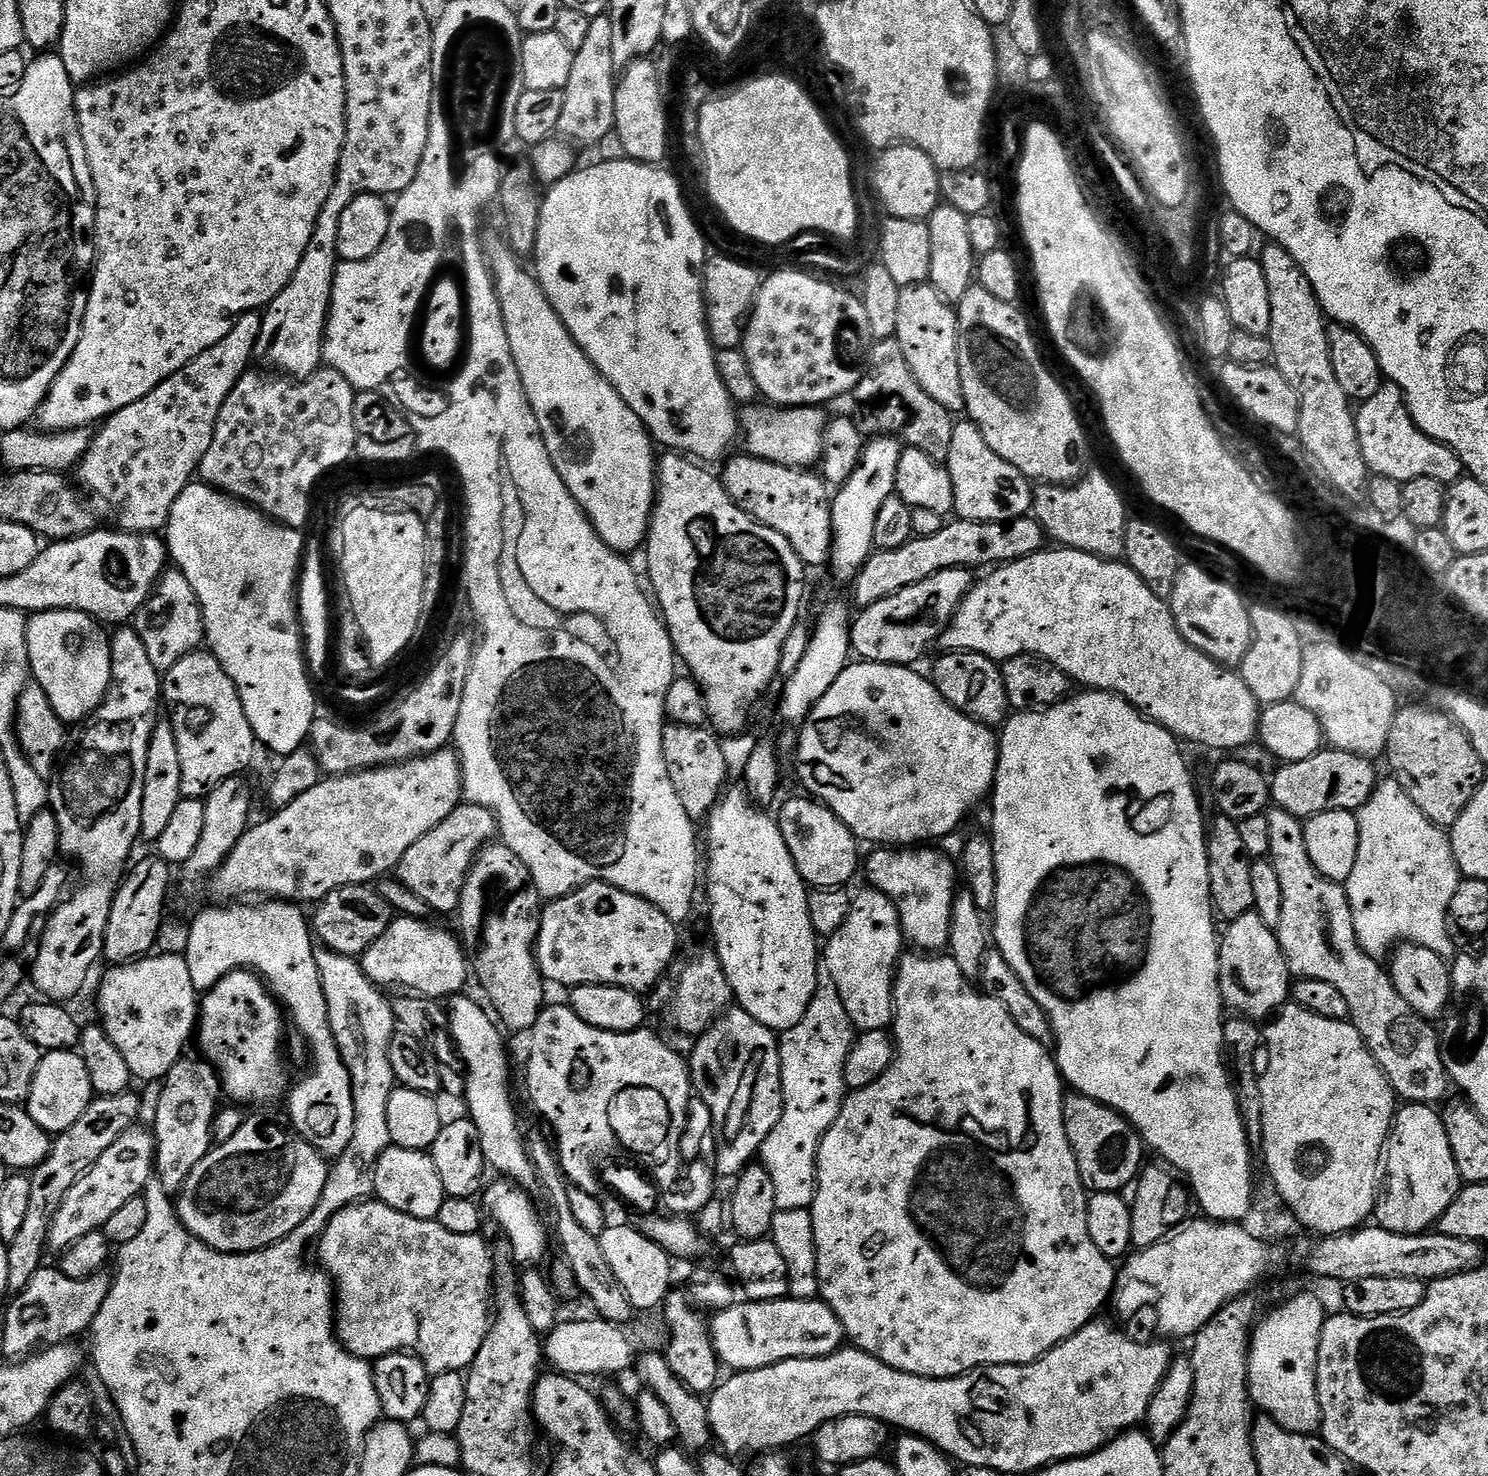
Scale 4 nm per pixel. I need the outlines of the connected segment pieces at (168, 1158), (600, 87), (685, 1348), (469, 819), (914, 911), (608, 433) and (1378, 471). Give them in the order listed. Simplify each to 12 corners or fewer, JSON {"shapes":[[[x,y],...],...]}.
{"shapes":[[[180,1059],[156,1100],[155,1179],[170,1194],[214,1147],[220,1077]],[[593,16],[572,58],[557,133],[600,144],[616,127],[614,26]],[[679,1290],[662,1305],[670,1370],[689,1391],[722,1379],[705,1313]],[[462,802],[394,870],[433,913],[455,913],[490,809]],[[884,846],[862,872],[913,949],[947,949],[958,864]],[[503,235],[483,241],[554,470],[606,546],[656,507],[644,423]],[[1397,384],[1354,415],[1372,476],[1402,486],[1465,475],[1413,420]]]}

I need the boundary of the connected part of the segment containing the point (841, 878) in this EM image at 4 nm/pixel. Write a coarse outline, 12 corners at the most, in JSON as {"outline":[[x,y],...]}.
{"outline":[[815,798],[775,817],[809,889],[851,885],[862,852]]}

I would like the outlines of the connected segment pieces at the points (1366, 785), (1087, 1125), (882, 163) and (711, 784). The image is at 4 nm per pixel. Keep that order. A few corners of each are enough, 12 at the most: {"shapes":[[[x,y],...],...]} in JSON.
{"shapes":[[[1364,756],[1285,763],[1271,801],[1303,820],[1359,811],[1378,783]],[[1080,1092],[1064,1125],[1085,1189],[1123,1193],[1144,1141],[1113,1108]],[[899,143],[879,153],[876,192],[892,218],[927,221],[939,168]],[[669,723],[666,774],[686,814],[707,821],[728,756],[708,726]]]}

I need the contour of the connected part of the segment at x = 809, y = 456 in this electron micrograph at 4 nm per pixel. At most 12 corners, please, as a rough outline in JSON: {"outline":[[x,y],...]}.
{"outline":[[753,402],[738,412],[743,451],[787,468],[824,455],[820,406]]}

